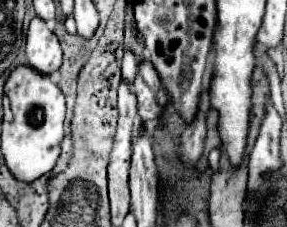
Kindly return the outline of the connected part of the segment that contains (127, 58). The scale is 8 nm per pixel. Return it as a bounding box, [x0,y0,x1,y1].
[122,50,138,84]

